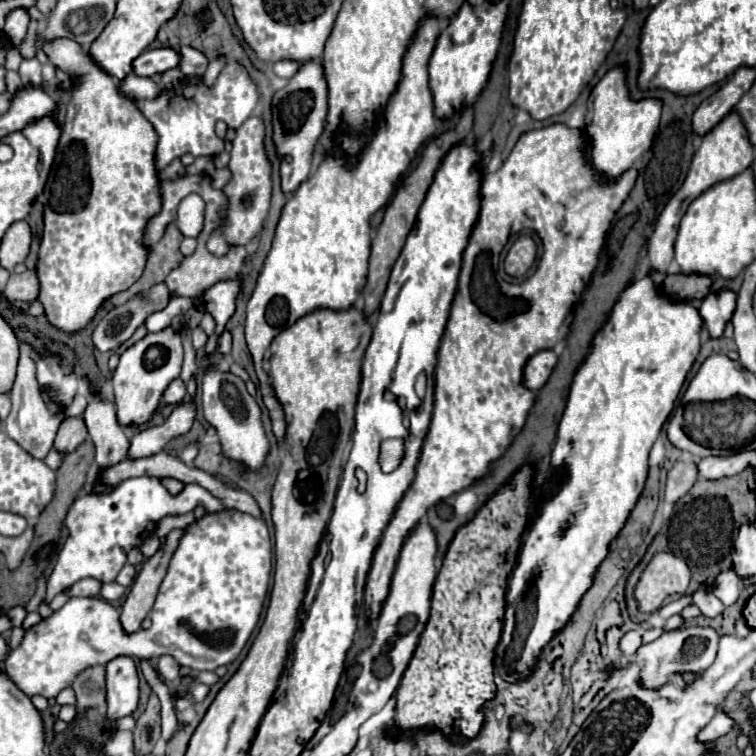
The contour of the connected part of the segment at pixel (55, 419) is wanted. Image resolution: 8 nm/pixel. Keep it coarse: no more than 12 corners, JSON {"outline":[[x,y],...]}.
{"outline":[[20,343],[6,433],[32,457],[54,447],[58,425],[84,413],[90,383],[79,380],[67,411],[52,415],[36,381],[32,347]]}

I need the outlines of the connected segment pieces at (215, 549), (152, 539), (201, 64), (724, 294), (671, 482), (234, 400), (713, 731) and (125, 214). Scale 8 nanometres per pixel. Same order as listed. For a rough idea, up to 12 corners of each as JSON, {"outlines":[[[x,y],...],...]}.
{"outlines":[[[232,509],[180,539],[126,633],[70,597],[4,671],[56,697],[118,655],[192,671],[238,659],[268,593],[262,519]],[[155,534],[140,546],[144,559],[154,555],[160,541]],[[180,47],[180,71],[204,75],[208,59],[192,47]],[[732,289],[708,293],[700,315],[710,337],[720,337],[736,309]],[[692,463],[668,471],[664,503],[674,503],[690,491],[698,473]],[[208,371],[202,409],[224,457],[260,471],[270,453],[246,383]],[[726,713],[716,715],[708,727],[696,735],[702,743],[726,735],[732,719]],[[72,39],[38,301],[84,329],[140,279],[158,135]]]}

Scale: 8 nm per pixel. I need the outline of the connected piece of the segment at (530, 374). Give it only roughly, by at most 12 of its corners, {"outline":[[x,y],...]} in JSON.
{"outline":[[552,349],[532,355],[522,371],[524,387],[538,391],[558,357]]}

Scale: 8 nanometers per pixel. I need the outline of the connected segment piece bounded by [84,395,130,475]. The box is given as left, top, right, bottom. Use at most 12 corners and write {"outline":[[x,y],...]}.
{"outline":[[92,395],[84,421],[96,475],[128,459],[128,433],[114,405]]}

